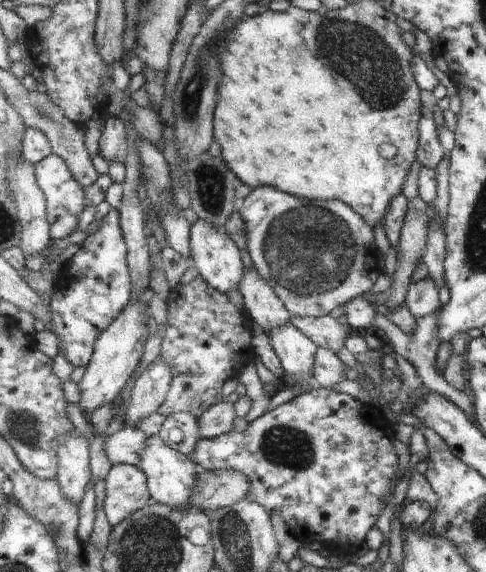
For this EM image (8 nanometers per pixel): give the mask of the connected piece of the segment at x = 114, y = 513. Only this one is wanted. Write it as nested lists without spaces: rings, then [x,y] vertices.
[[[133,464],[112,466],[106,477],[105,513],[111,525],[121,525],[133,513],[149,506],[148,477]]]

